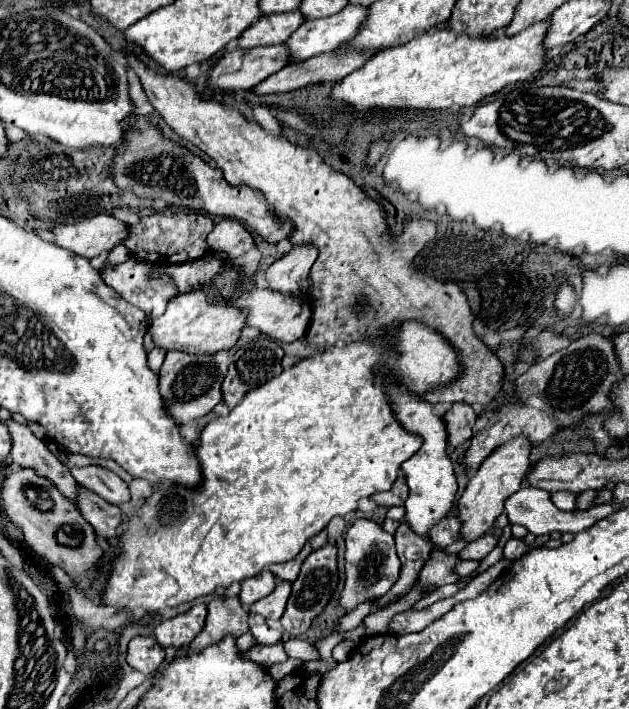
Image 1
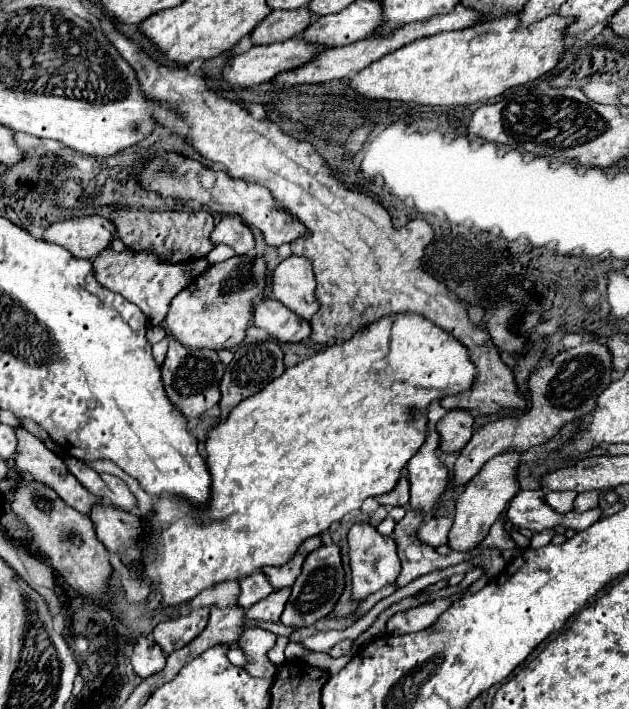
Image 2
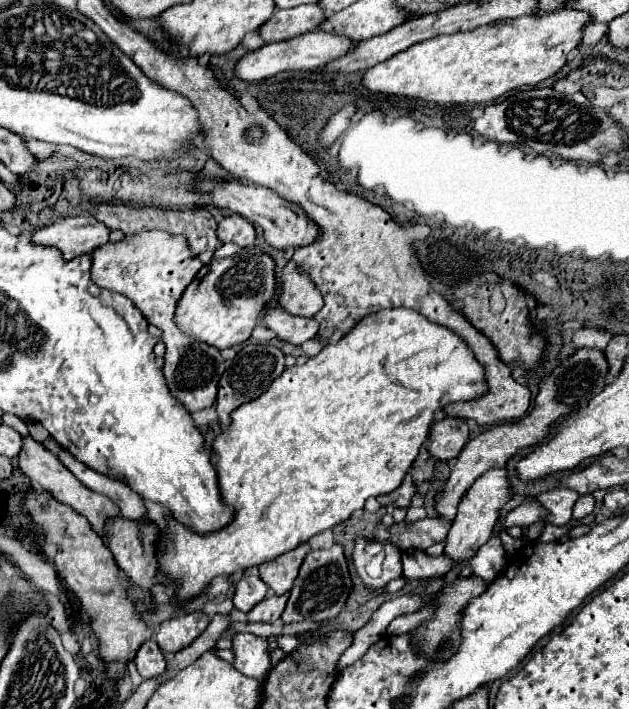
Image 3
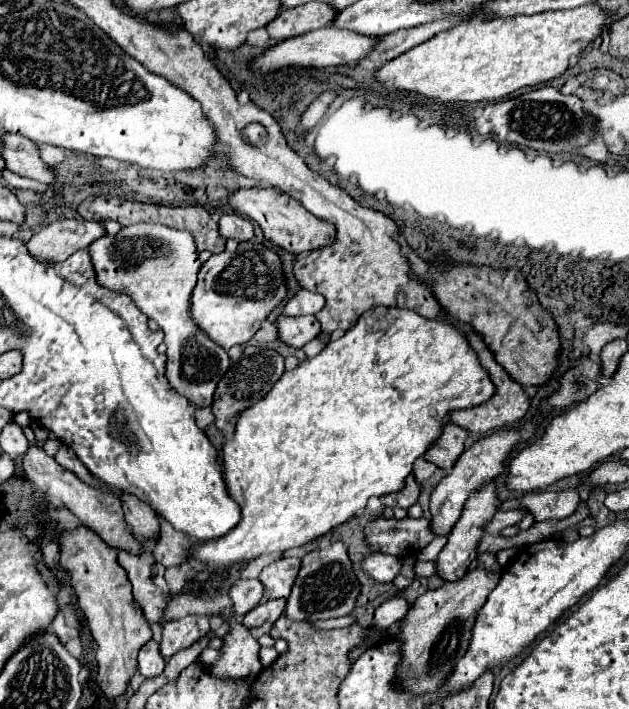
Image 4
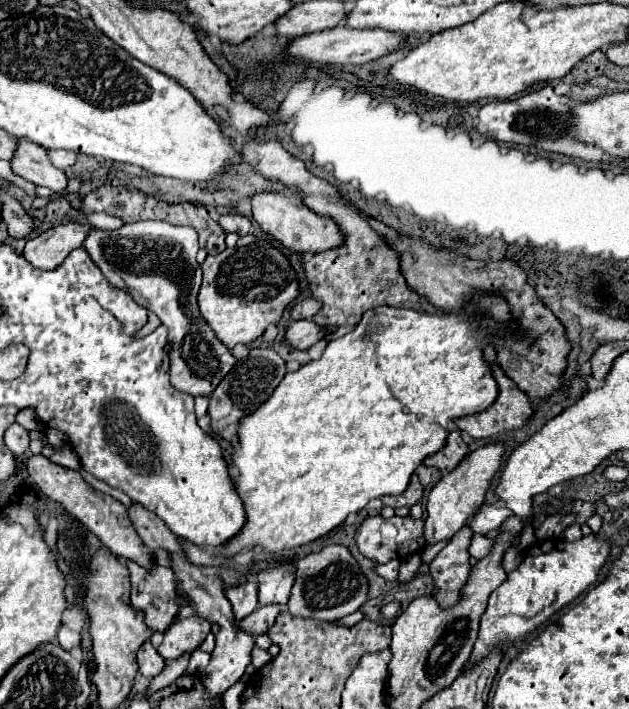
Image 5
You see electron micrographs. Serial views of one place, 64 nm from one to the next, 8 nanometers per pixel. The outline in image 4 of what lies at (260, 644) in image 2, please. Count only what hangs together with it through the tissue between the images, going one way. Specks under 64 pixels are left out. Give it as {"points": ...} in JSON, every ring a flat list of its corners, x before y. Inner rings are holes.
{"points":[[224,612,224,618,230,622,232,632,224,638,222,658,212,664,212,672,220,678,246,678,246,676,258,676,260,670,264,670,264,664,260,664,260,644,252,636,248,628,234,622,228,612]]}

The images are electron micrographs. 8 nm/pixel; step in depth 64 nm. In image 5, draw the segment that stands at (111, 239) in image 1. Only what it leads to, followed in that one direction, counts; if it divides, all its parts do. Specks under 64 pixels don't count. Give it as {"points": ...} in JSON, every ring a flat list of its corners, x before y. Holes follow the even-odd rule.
{"points":[[88,222,56,224,50,230,30,238,22,254,36,268,52,270,60,266,74,248,84,244,90,230,94,230,94,226,90,226]]}

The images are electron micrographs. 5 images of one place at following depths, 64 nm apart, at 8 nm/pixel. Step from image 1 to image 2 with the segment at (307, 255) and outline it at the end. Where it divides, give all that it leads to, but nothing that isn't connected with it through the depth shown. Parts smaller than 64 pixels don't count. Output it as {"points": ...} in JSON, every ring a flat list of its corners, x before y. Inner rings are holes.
{"points":[[290,256,282,260,270,276,272,296,292,308,298,316,310,320,318,310,314,298,316,280,312,274,312,262,304,256]]}

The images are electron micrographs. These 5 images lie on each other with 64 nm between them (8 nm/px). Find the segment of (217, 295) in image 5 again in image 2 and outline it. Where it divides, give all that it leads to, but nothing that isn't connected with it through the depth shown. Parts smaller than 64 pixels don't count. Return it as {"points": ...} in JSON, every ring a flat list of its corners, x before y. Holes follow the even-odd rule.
{"points":[[234,256,222,264,214,264,210,270,206,270,202,276,198,276,194,282,188,284,170,304,170,312,164,318,164,324,160,328,166,332,168,338,180,340,186,348,208,348,208,350,224,350,240,344,244,340,244,330,248,328,248,322,252,318,252,304,262,296,266,288,266,264,260,258,250,260,248,256]]}

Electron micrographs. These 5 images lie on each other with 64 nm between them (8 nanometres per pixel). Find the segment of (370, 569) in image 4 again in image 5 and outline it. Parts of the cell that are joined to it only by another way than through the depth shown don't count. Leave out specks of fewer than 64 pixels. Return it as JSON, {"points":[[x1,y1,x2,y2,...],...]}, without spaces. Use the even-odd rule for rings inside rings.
{"points":[[390,560,388,564,374,564,376,574,378,574,380,578,384,578,384,580,396,580,398,568,400,568,400,562,398,562,398,560]]}

